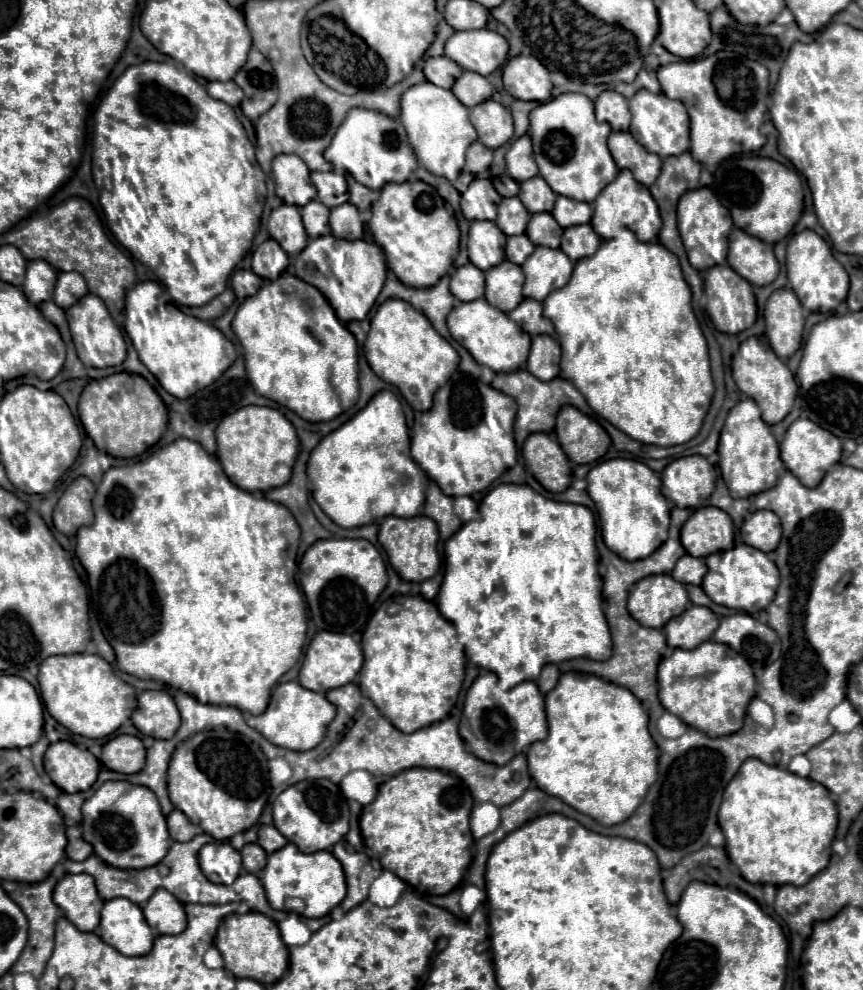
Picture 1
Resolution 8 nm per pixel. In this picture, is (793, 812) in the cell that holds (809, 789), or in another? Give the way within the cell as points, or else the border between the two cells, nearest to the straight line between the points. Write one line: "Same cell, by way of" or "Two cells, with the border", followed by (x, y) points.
Same cell, by way of (804, 804)

